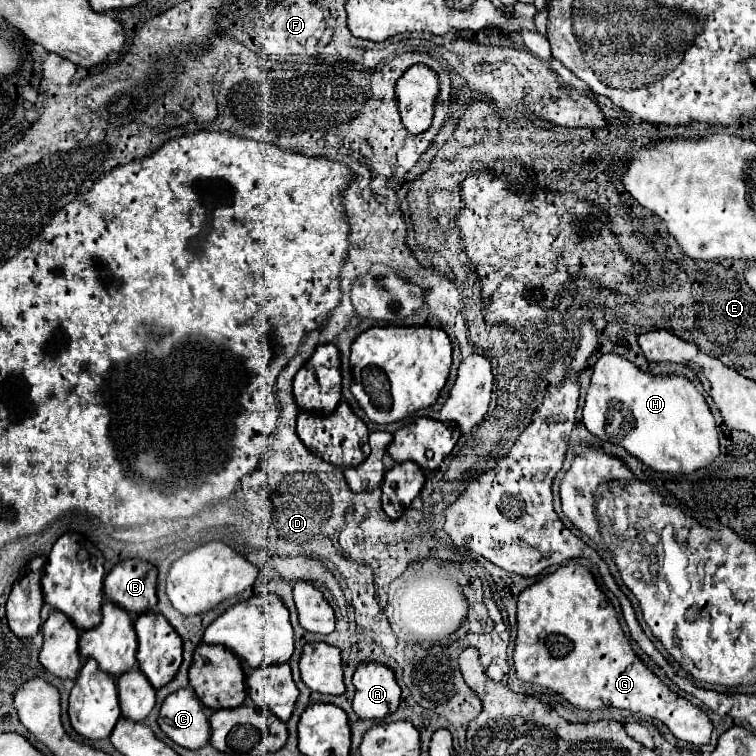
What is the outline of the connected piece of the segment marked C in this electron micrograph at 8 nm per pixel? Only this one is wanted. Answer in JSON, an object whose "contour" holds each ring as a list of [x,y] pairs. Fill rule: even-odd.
{"contour":[[[192,687],[166,697],[158,717],[160,729],[178,745],[196,751],[210,741],[210,721]]]}

